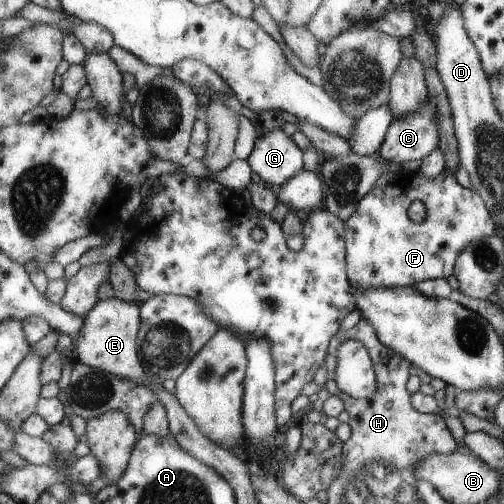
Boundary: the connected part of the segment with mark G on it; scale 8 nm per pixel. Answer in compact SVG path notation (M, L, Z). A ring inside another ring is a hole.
M275 128L257 136L246 162L254 178L271 188L301 169L301 150L280 128Z

